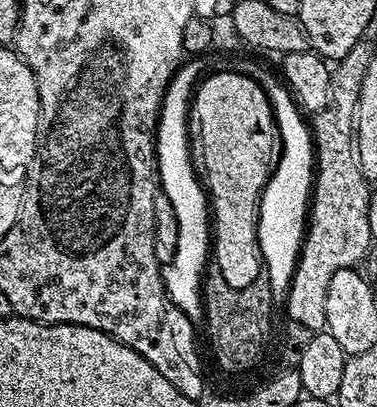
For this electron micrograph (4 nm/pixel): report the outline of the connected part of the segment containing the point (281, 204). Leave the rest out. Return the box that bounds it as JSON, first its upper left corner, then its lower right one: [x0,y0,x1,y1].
[259,102,313,297]

